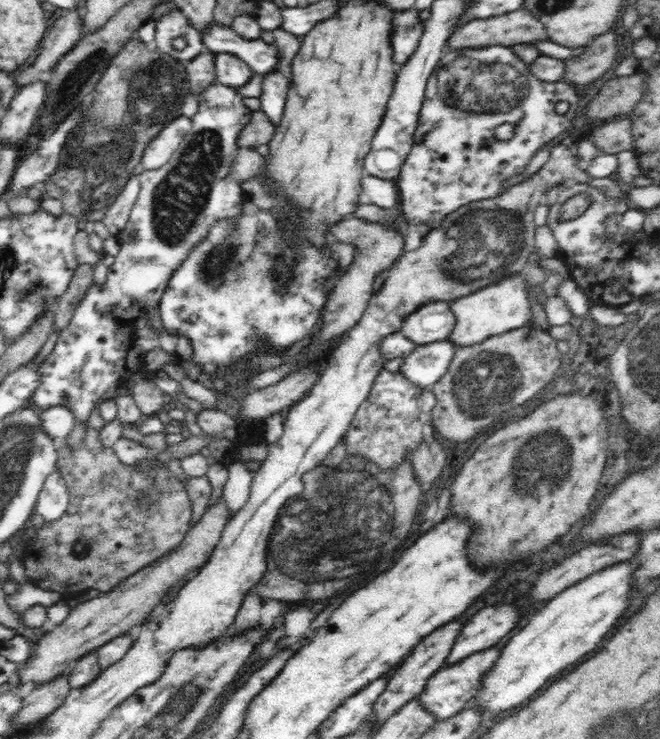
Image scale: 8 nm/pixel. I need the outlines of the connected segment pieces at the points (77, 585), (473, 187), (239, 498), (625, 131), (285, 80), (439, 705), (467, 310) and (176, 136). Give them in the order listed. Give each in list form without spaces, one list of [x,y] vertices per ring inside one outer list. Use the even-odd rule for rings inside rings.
[[[88,428],[80,446],[70,448],[65,441],[58,443],[56,453],[58,461],[57,470],[64,477],[69,490],[69,506],[65,514],[57,520],[45,522],[40,529],[36,529],[36,537],[25,544],[28,549],[28,560],[23,562],[24,568],[28,568],[28,578],[41,578],[44,583],[43,590],[54,592],[65,598],[80,595],[87,590],[102,590],[108,592],[120,586],[124,579],[132,578],[144,567],[173,552],[186,538],[191,528],[191,502],[187,490],[178,477],[171,474],[166,468],[166,460],[158,462],[150,468],[138,468],[122,464],[117,456],[114,456],[113,448],[101,443],[99,431]],[[148,478],[160,478],[160,482],[172,482],[172,498],[164,498],[160,506],[128,506],[128,498],[148,482]],[[73,543],[86,545],[86,550],[75,550],[78,546]]]
[[[489,46],[480,48],[480,50],[444,50],[442,58],[438,64],[436,64],[435,70],[430,76],[428,83],[425,88],[425,98],[424,103],[422,103],[421,110],[419,113],[419,118],[417,122],[417,129],[413,134],[413,145],[411,146],[411,151],[409,152],[405,163],[402,166],[400,172],[400,196],[402,196],[402,212],[406,218],[412,218],[412,220],[420,220],[420,222],[426,222],[428,226],[432,228],[438,228],[440,222],[444,220],[446,214],[455,212],[456,209],[467,205],[470,202],[486,200],[498,196],[502,192],[502,182],[520,174],[524,170],[524,166],[532,160],[532,156],[538,152],[536,148],[544,147],[546,142],[552,143],[557,142],[561,138],[562,132],[570,126],[572,122],[572,117],[576,115],[578,109],[580,92],[572,85],[568,83],[559,82],[541,82],[537,80],[535,76],[532,76],[529,71],[529,65],[523,60],[520,60],[516,56],[516,52],[511,47],[505,46]],[[561,101],[566,101],[570,105],[568,112],[564,115],[558,114],[556,112],[556,105]],[[501,124],[511,124],[513,127],[513,136],[508,140],[500,140],[496,137],[496,128]]]
[[[236,461],[227,468],[228,479],[225,482],[224,499],[226,499],[229,520],[230,522],[234,515],[238,514],[242,507],[245,505],[249,497],[249,490],[251,489],[251,482],[253,475],[244,469],[244,465],[240,461]]]
[[[620,117],[595,128],[590,141],[599,154],[617,155],[625,150],[635,149],[632,136],[630,120]]]
[[[274,71],[262,80],[260,94],[260,111],[264,112],[270,122],[278,124],[283,118],[283,113],[288,100],[288,91],[292,85],[292,74]]]
[[[493,647],[480,653],[471,654],[460,662],[456,662],[456,664],[444,666],[427,680],[424,692],[421,692],[418,696],[419,701],[426,710],[429,710],[435,716],[436,721],[450,718],[462,712],[467,702],[480,689],[480,682],[483,681],[484,674],[495,665],[499,652]]]
[[[508,274],[506,278],[492,280],[491,285],[452,301],[450,310],[455,315],[455,326],[452,334],[448,336],[448,341],[456,349],[475,345],[492,335],[504,334],[523,327],[532,316],[526,294],[526,278],[522,274]]]
[[[182,115],[174,121],[170,121],[170,124],[167,124],[144,149],[141,158],[144,169],[155,171],[164,166],[191,128],[191,120],[186,116]]]

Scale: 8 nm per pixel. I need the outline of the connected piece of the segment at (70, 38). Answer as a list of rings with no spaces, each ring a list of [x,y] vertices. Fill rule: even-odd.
[[[79,7],[64,10],[64,16],[58,18],[54,26],[49,26],[48,31],[41,42],[42,50],[36,62],[14,79],[19,87],[36,84],[42,80],[46,84],[50,76],[40,76],[40,73],[54,70],[55,65],[76,46],[82,34]]]

